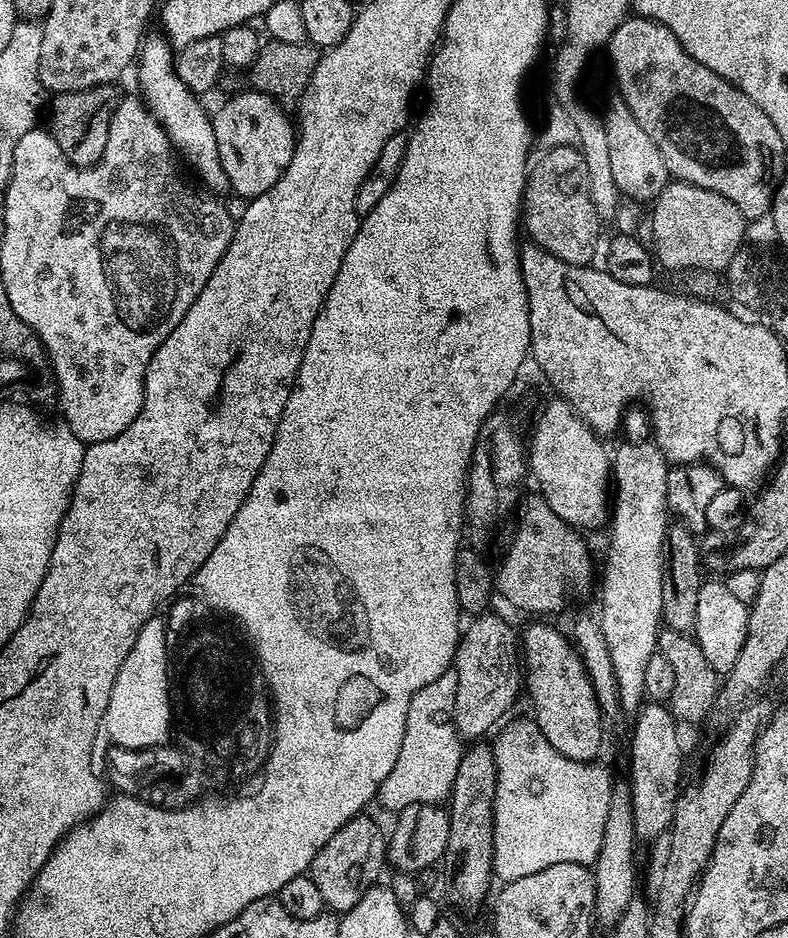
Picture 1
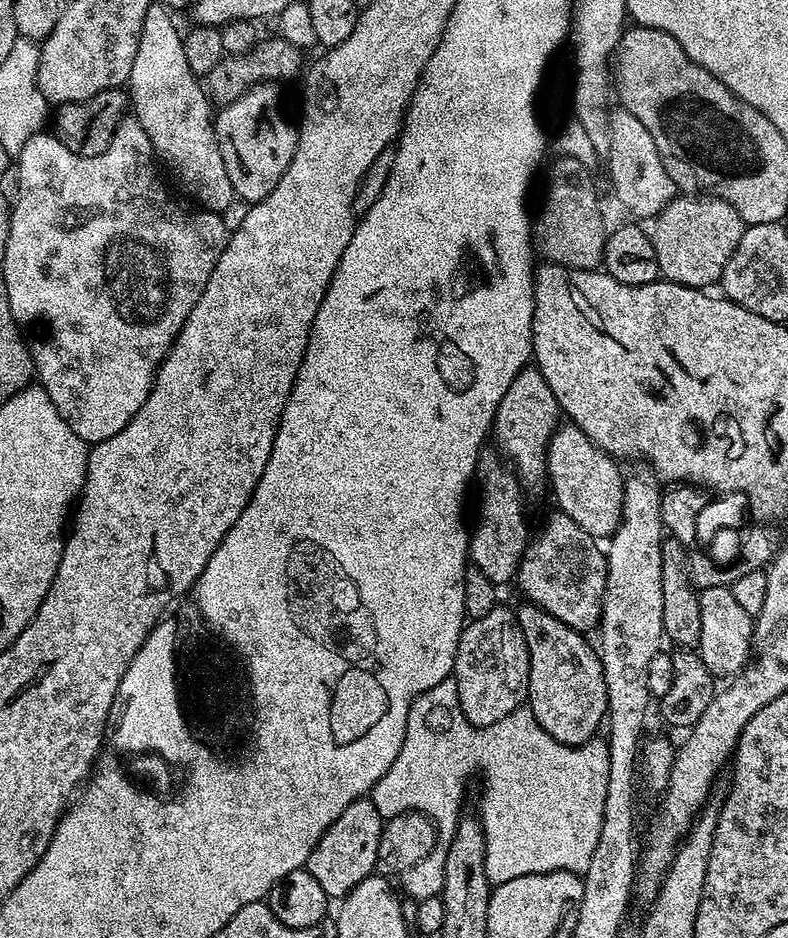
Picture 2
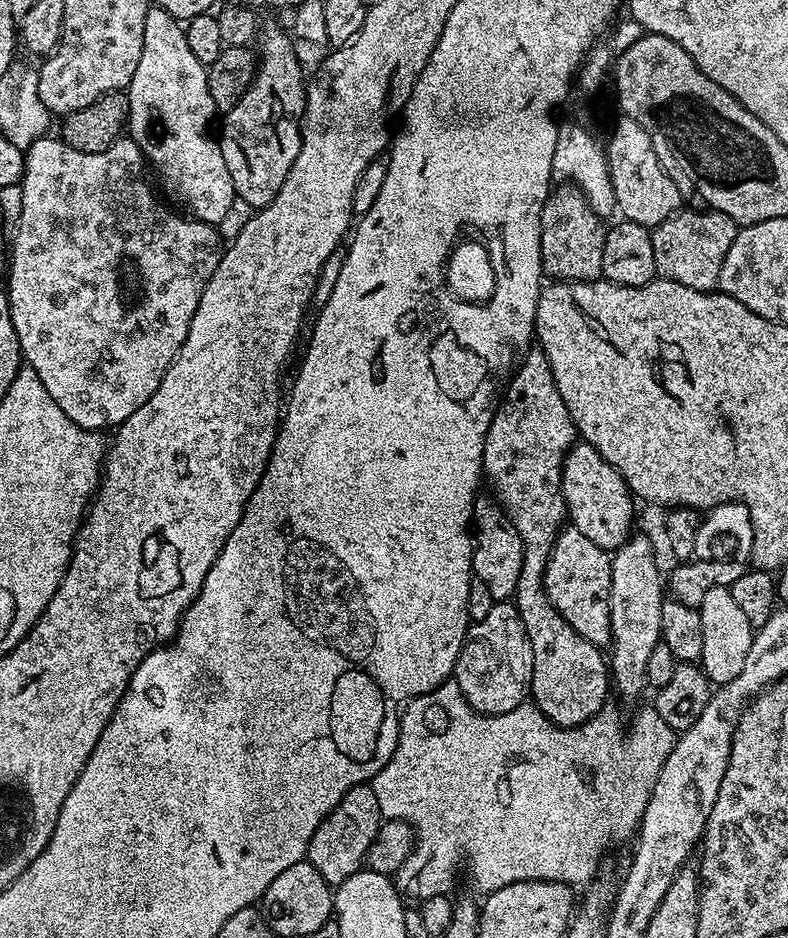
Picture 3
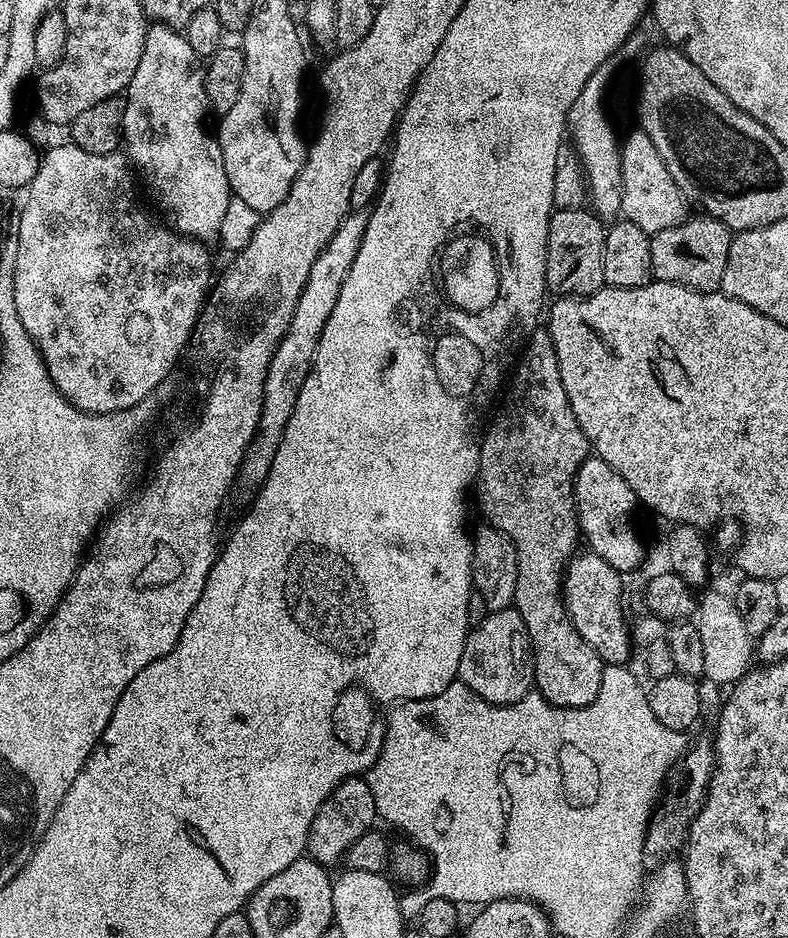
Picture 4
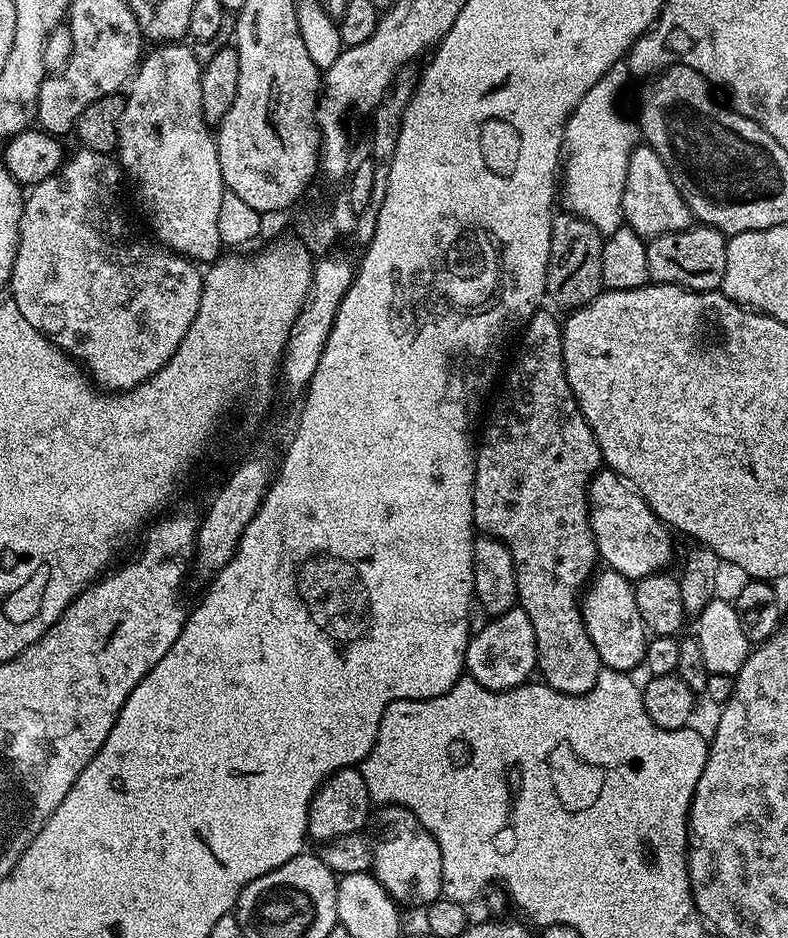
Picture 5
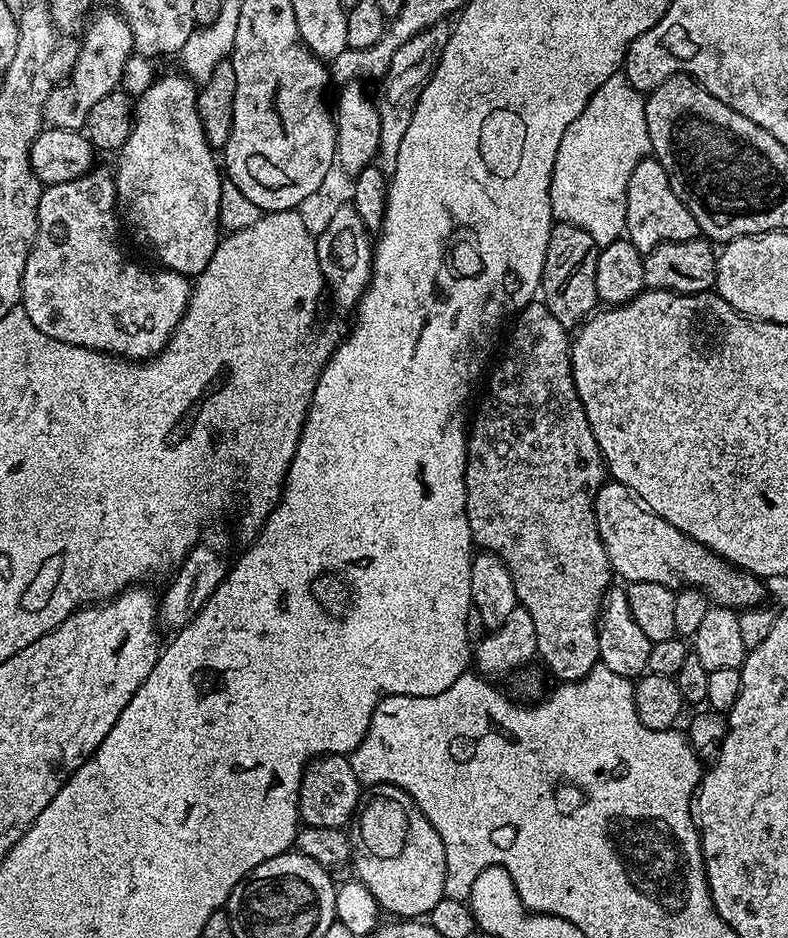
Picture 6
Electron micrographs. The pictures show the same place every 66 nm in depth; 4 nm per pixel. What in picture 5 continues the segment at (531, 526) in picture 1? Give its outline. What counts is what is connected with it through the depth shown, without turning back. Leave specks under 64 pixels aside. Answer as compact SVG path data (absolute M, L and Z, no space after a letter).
M605 567L591 577L590 583L583 589L578 607L584 619L586 634L590 634L594 650L598 650L601 665L619 672L635 673L635 668L639 669L643 665L650 633L642 622L642 614L638 614L633 581L613 568Z

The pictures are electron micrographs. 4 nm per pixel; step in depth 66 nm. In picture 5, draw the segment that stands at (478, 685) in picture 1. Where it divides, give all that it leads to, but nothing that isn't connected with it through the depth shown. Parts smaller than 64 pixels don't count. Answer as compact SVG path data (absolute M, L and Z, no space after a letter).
M522 607L506 610L506 614L494 616L482 630L471 637L464 649L464 668L470 680L486 686L486 690L508 692L529 679L536 667L536 639L530 614Z

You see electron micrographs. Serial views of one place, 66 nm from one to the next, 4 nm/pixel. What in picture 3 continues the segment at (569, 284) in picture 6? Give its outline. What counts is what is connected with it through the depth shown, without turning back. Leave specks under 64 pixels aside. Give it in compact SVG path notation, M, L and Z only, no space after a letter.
M553 187L540 215L540 253L544 276L553 281L601 279L605 231L605 221L594 214L579 188Z

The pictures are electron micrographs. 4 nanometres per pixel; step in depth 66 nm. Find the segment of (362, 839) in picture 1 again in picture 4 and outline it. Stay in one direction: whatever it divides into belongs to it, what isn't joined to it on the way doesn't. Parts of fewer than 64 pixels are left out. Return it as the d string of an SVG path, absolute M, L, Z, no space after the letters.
M349 776L322 802L318 814L314 814L314 822L308 835L307 855L319 864L333 866L347 857L350 846L362 838L362 834L373 831L378 817L374 806L374 794L370 794L367 779L360 776Z

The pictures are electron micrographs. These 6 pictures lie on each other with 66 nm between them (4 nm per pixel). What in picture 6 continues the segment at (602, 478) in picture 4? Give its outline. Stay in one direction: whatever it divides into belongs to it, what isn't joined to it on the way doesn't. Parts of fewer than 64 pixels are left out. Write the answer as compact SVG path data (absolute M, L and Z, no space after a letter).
M615 482L602 485L594 502L594 514L598 534L617 577L625 576L625 581L633 584L658 582L673 590L699 588L709 601L733 610L754 608L763 601L760 599L764 596L765 581L761 577L729 564L682 530L670 526L626 485Z

